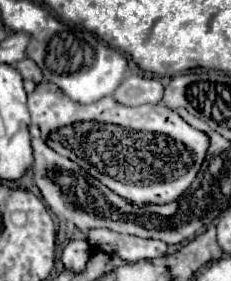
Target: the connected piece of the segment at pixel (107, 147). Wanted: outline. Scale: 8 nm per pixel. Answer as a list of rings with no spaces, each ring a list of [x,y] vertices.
[[[44,81],[34,89],[28,97],[28,109],[32,115],[32,123],[40,127],[42,139],[48,147],[56,153],[72,159],[78,163],[88,175],[96,177],[102,185],[114,191],[118,197],[142,207],[146,203],[172,203],[178,199],[194,181],[200,165],[206,157],[208,137],[206,133],[190,127],[176,111],[164,107],[162,103],[156,105],[138,105],[138,107],[124,107],[114,101],[114,97],[104,97],[98,103],[82,105],[68,99],[62,89],[54,83]]]

